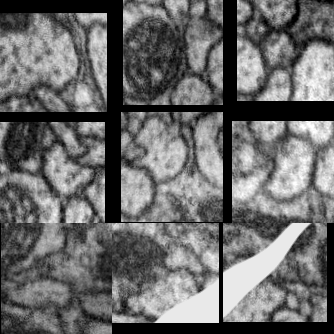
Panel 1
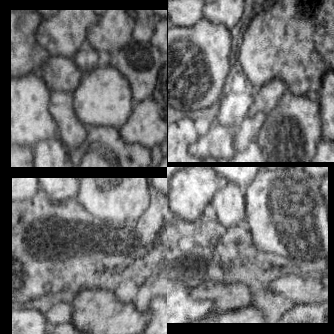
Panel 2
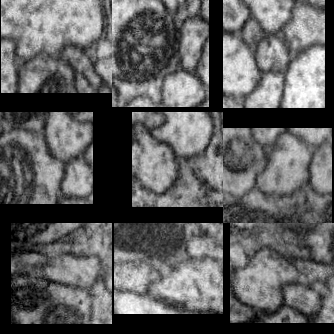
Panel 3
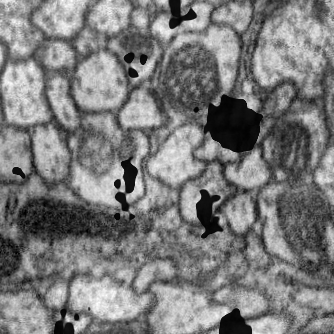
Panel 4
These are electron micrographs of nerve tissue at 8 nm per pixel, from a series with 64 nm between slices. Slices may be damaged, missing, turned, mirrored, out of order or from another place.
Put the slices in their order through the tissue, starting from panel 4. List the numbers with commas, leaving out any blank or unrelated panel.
4, 2, 1, 3

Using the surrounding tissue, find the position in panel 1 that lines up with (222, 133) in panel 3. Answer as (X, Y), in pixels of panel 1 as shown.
(194, 156)

